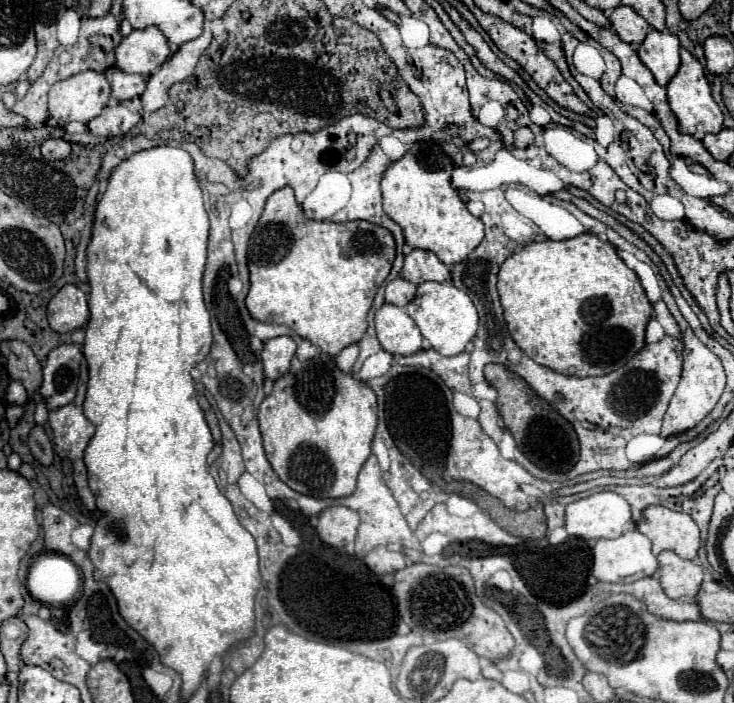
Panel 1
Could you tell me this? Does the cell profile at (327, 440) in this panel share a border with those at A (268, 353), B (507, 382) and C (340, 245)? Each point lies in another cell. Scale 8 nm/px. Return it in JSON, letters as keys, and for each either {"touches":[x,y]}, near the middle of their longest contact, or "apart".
{"A":{"touches":[288,371]},"B":"apart","C":{"touches":[327,354]}}

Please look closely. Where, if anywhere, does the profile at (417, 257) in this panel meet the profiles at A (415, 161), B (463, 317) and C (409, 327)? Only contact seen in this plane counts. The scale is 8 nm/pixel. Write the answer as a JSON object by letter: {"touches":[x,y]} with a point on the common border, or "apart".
{"A":{"touches":[435,255]},"B":{"touches":[433,281]},"C":"apart"}

